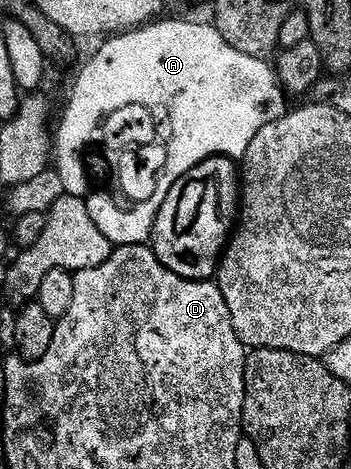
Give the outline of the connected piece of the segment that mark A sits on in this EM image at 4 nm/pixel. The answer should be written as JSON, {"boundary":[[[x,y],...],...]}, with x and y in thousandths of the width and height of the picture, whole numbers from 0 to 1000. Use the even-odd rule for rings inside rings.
{"boundary":[[[447,43],[425,53],[399,58],[396,64],[370,64],[345,68],[328,77],[311,79],[293,92],[296,100],[242,136],[228,149],[228,160],[217,166],[217,177],[205,183],[205,203],[194,209],[194,228],[182,235],[182,254],[171,260],[171,279],[154,286],[154,345],[165,356],[165,365],[177,380],[177,392],[185,394],[188,407],[217,422],[228,422],[245,435],[245,452],[256,452],[256,469],[268,469],[268,478],[279,478],[279,486],[291,486],[291,503],[302,503],[330,525],[407,525],[433,505],[433,480],[444,473],[444,454],[462,443],[462,435],[473,426],[473,418],[484,409],[484,401],[496,401],[496,392],[507,382],[536,373],[553,356],[575,350],[593,337],[632,335],[658,337],[664,341],[692,339],[701,316],[712,316],[712,299],[724,299],[724,290],[764,260],[786,260],[809,249],[815,241],[815,224],[809,226],[809,209],[815,211],[815,194],[798,181],[798,168],[786,164],[783,147],[755,126],[726,124],[724,119],[701,119],[701,111],[678,111],[678,102],[655,102],[655,94],[644,94],[644,85],[624,68],[615,66],[613,53],[581,47],[467,47],[470,43]],[[433,213],[456,213],[467,226],[479,226],[479,264],[473,264],[473,294],[484,299],[484,320],[473,311],[462,311],[462,320],[410,320],[405,328],[416,328],[410,337],[359,337],[353,341],[353,358],[348,354],[348,328],[228,328],[228,320],[239,316],[239,307],[251,303],[251,294],[262,290],[262,269],[279,264],[279,256],[325,235],[342,230],[353,222],[387,222],[387,217],[416,217],[433,222]],[[348,422],[387,422],[399,435],[387,435],[393,452],[376,456],[342,456],[319,443],[348,448]]]}

